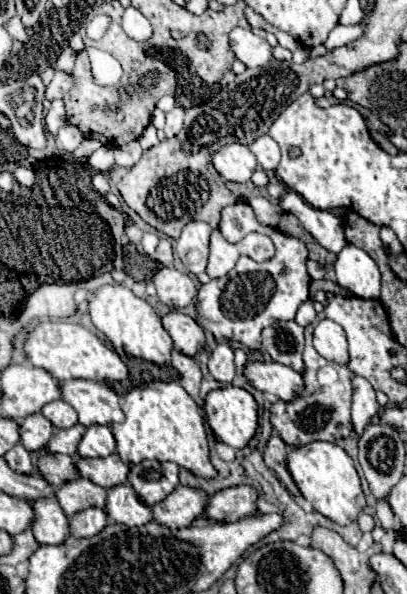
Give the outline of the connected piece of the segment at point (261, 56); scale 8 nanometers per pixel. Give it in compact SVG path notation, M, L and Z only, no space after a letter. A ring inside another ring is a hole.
M235 28L229 34L229 44L237 60L241 60L247 68L263 66L271 60L271 46L265 38L253 34L245 28Z

